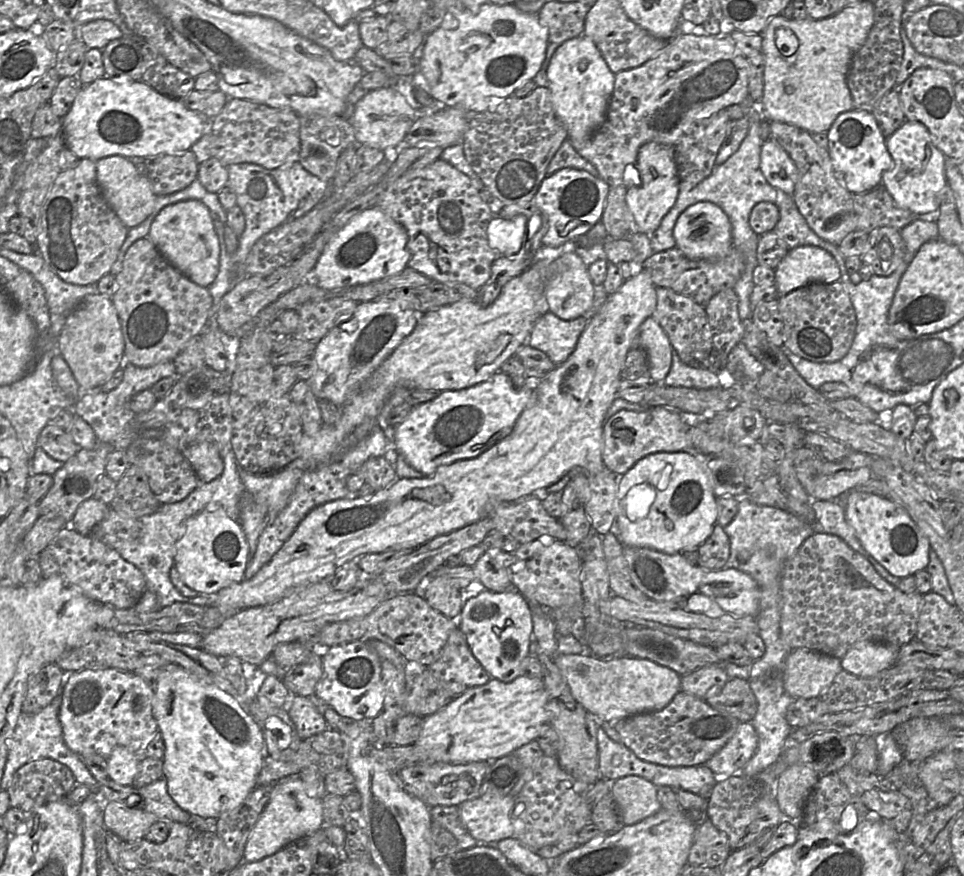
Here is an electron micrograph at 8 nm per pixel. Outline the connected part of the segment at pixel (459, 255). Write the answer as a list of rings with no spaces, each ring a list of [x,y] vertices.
[[[442,159],[398,178],[383,192],[376,206],[406,229],[407,247],[411,255],[408,267],[427,276],[432,282],[462,283],[477,291],[489,280],[491,266],[496,259],[512,256],[519,251],[527,222],[524,215],[503,218],[499,213],[492,212],[469,177]]]

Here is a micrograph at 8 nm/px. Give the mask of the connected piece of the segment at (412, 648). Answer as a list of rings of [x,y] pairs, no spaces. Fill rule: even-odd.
[[[404,593],[384,600],[364,617],[326,625],[314,637],[313,644],[332,647],[353,641],[379,640],[399,652],[408,663],[429,666],[437,659],[455,628],[455,620],[431,608],[419,594]]]

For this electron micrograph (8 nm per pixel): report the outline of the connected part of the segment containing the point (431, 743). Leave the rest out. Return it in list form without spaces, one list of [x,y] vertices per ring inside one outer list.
[[[524,674],[511,682],[491,678],[481,686],[467,689],[453,698],[441,710],[424,717],[423,727],[414,745],[424,751],[423,763],[463,764],[478,761],[491,762],[514,752],[533,741],[550,725],[549,695],[542,678],[531,678]]]

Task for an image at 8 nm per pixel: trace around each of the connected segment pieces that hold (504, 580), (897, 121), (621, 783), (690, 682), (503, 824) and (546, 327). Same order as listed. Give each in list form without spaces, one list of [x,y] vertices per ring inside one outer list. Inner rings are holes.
[[[489,549],[474,565],[476,582],[480,588],[492,592],[503,592],[511,588],[509,567],[512,555],[498,549]]]
[[[894,89],[883,96],[871,113],[885,138],[892,135],[906,121],[899,92]]]
[[[635,775],[613,781],[611,795],[617,806],[622,825],[633,825],[662,809],[657,787]]]
[[[723,664],[710,665],[681,676],[681,691],[705,700],[720,693],[728,680]]]
[[[510,794],[477,797],[458,805],[460,819],[477,840],[499,842],[513,836],[512,811],[515,798]]]
[[[546,310],[536,321],[527,343],[545,353],[557,366],[573,353],[587,322],[588,315],[562,320]]]

